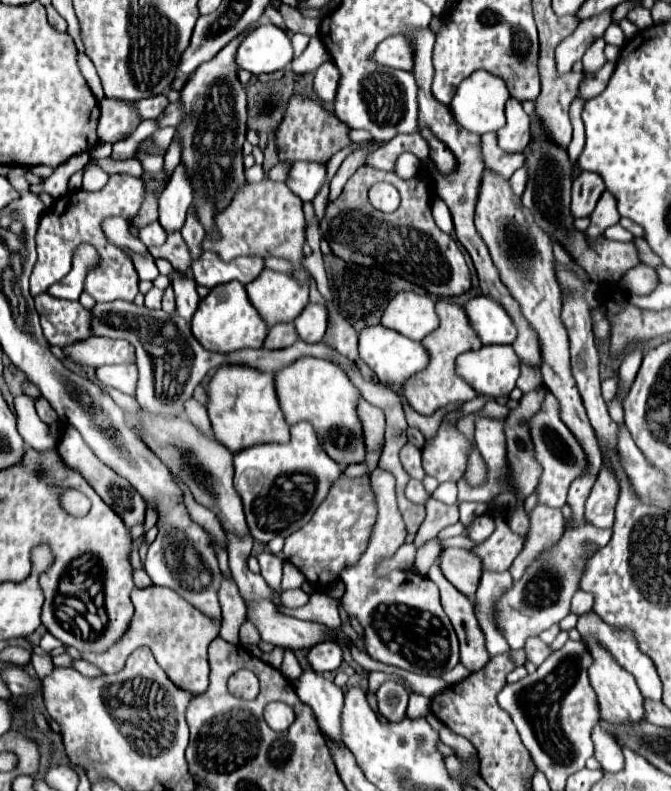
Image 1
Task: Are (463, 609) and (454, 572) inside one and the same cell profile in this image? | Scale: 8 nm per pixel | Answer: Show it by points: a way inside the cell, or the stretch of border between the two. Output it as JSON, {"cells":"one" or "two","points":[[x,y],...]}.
{"cells":"two","points":[[436,563],[441,569],[442,575],[455,588],[458,588],[459,592],[468,596],[469,600],[474,601]]}

